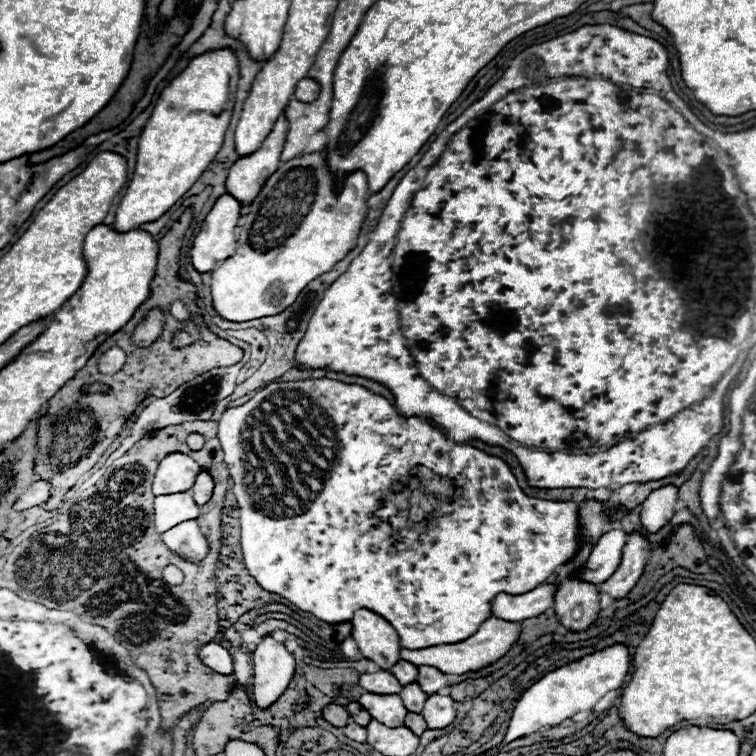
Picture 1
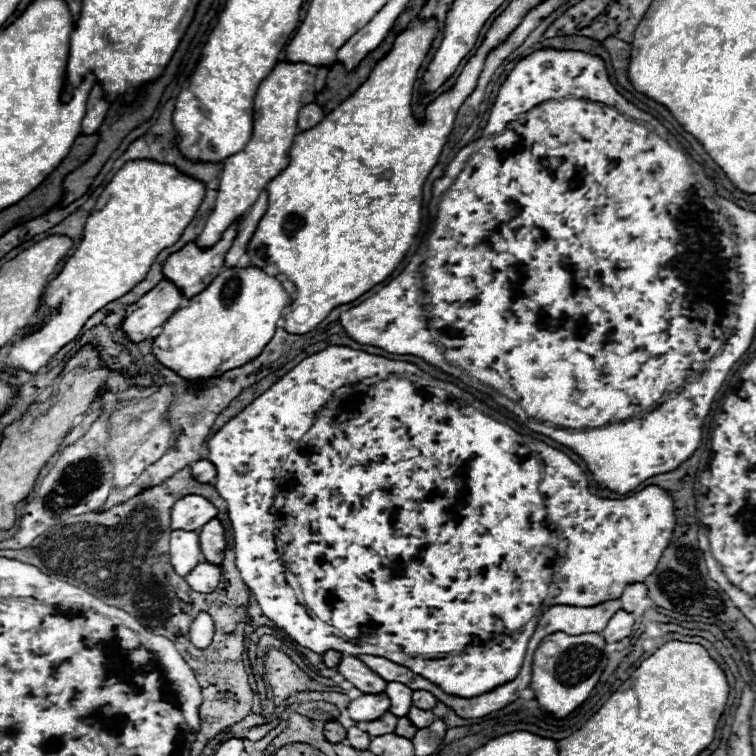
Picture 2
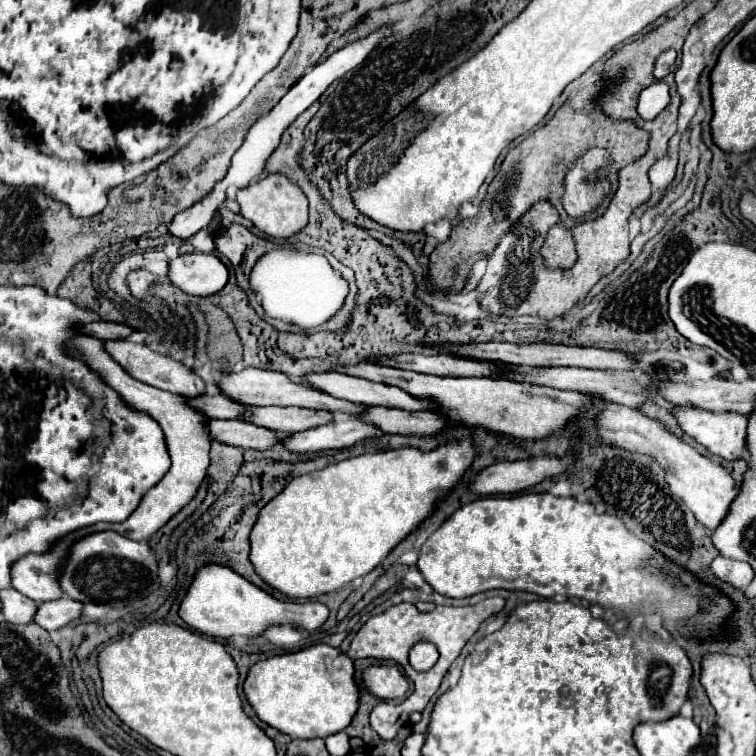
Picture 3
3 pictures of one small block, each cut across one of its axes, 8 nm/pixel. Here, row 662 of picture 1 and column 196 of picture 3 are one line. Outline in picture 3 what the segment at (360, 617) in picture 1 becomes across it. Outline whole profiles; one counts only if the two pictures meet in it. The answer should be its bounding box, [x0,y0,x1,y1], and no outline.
[104,340,204,398]

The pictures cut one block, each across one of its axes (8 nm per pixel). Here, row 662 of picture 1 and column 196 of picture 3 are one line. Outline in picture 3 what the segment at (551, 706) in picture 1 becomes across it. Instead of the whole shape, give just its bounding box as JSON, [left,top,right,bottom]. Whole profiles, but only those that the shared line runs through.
[178,564,328,638]

